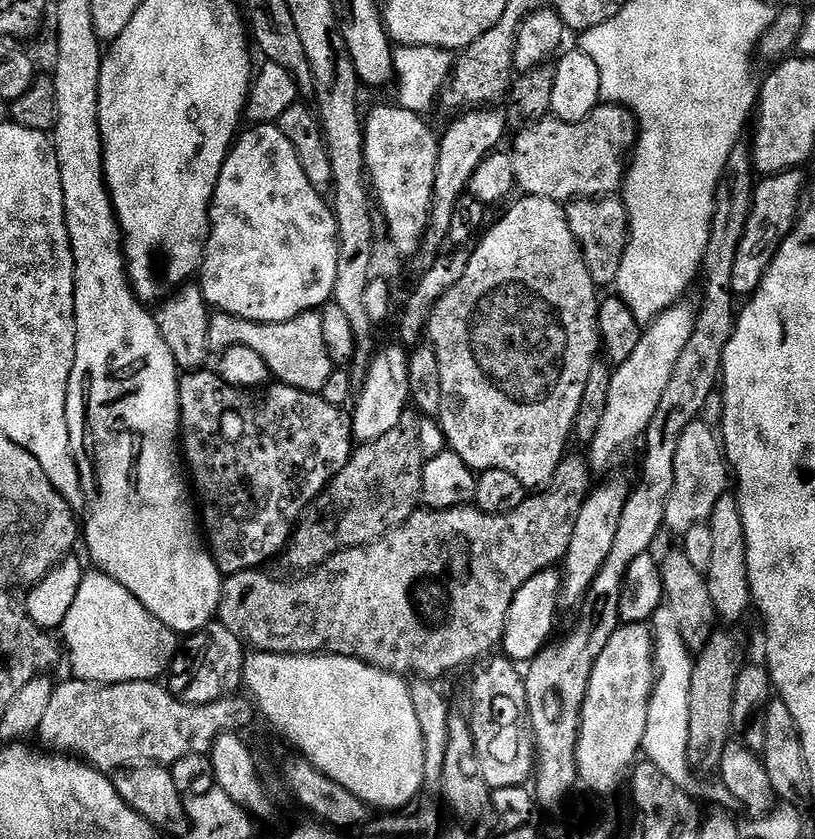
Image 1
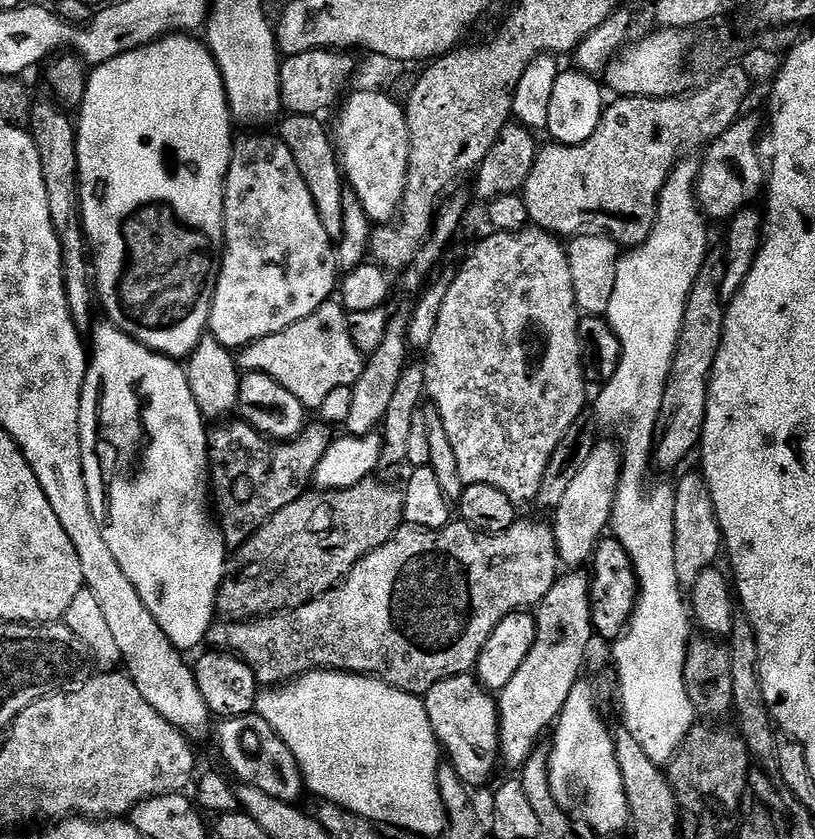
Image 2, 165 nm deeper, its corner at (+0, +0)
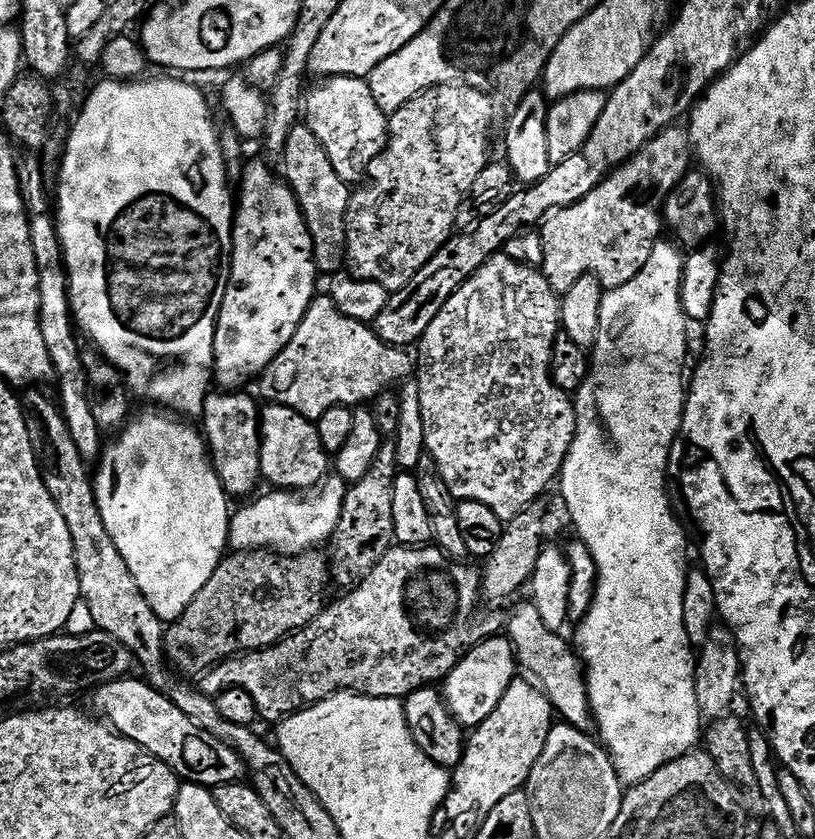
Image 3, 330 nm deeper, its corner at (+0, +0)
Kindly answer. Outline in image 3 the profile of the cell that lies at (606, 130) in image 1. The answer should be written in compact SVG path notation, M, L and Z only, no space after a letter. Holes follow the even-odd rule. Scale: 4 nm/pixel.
M683 127L666 128L582 202L553 212L538 228L544 247L542 271L553 290L566 293L583 276L596 276L606 290L626 286L661 239L663 206L693 164L692 137Z

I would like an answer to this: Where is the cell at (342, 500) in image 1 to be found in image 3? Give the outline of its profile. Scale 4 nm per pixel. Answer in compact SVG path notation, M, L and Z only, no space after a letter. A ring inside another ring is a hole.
M261 550L225 555L214 570L210 582L198 590L194 602L186 606L178 619L171 621L164 633L164 651L171 667L177 673L185 672L188 676L200 678L223 660L247 652L260 652L310 626L310 622L314 622L314 618L318 618L318 614L322 614L326 607L324 595L330 585L330 560L322 553L313 550L300 556L277 556L275 552Z

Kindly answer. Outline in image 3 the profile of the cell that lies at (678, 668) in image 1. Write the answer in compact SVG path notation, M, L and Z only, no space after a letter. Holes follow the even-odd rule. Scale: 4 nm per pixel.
M657 242L654 250L650 250L650 259L626 286L618 286L605 291L600 307L600 333L596 339L595 348L590 352L590 367L584 384L574 393L576 406L576 437L568 451L558 477L558 489L568 512L572 515L572 524L576 527L575 535L594 554L594 562L598 566L598 582L594 602L590 610L579 621L574 639L574 647L586 669L588 678L588 697L592 703L592 713L596 715L598 736L612 760L614 770L620 776L624 786L641 784L650 778L659 768L682 758L687 752L693 751L696 744L702 740L702 717L698 698L694 690L696 681L696 657L694 646L686 634L686 622L682 612L682 600L686 598L686 578L690 571L688 564L688 540L684 537L685 525L672 507L672 497L668 491L668 459L676 436L682 426L684 417L684 398L686 395L686 372L684 363L688 360L688 327L690 321L684 315L684 307L680 301L680 287L684 281L685 257L675 243Z

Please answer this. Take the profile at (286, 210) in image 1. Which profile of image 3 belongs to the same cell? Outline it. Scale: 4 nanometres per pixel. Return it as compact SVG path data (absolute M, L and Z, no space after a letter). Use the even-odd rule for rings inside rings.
M250 160L243 165L238 177L240 192L238 188L232 221L232 270L228 273L226 294L214 334L212 371L215 383L224 390L243 389L247 380L255 381L268 369L290 338L294 338L296 327L318 295L314 242L294 190L277 169L275 172L260 160Z

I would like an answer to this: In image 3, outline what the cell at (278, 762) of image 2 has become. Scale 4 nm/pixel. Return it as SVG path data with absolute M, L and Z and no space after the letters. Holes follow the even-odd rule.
M132 679L101 684L91 693L91 711L121 736L130 738L130 742L142 746L154 758L170 766L181 781L213 789L219 784L238 784L245 779L244 760L231 746L214 734L206 734L206 730L194 726L194 722L190 722L190 718L174 706L171 698L149 684L147 679Z

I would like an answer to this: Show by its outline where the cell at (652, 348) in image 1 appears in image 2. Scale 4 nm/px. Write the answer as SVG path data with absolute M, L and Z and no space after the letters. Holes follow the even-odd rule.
M597 443L590 459L586 461L586 466L582 466L573 484L567 488L562 502L554 510L553 516L556 517L551 517L550 523L554 530L560 562L565 569L583 569L591 561L597 544L609 531L622 463L621 449L615 443L612 444Z

